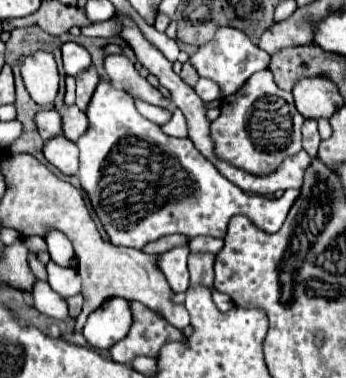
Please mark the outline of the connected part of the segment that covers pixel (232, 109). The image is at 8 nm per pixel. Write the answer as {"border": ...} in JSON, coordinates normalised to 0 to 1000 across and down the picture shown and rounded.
{"border":[[[754,185],[714,212],[714,222],[679,249],[673,270],[645,270],[639,307],[610,323],[610,360],[627,413],[708,455],[760,466],[870,397],[876,317],[882,312],[847,275],[841,243],[801,233],[783,185]]]}

